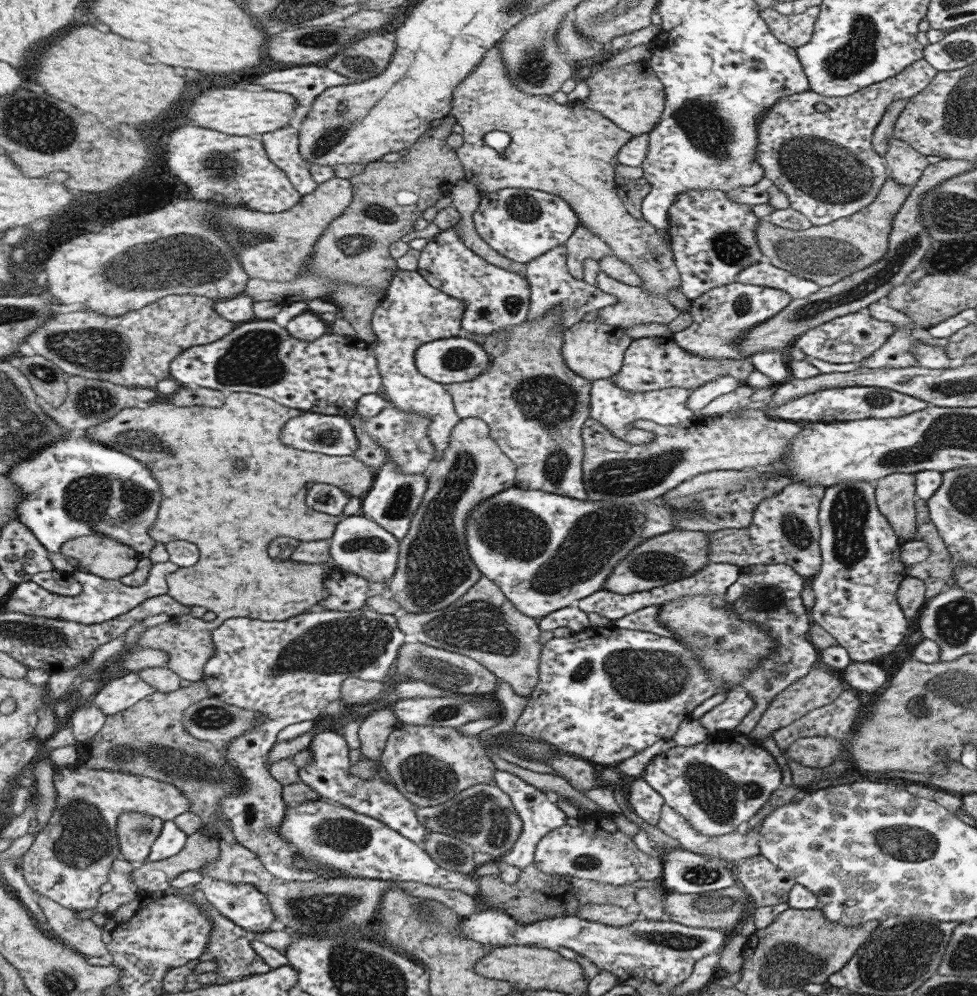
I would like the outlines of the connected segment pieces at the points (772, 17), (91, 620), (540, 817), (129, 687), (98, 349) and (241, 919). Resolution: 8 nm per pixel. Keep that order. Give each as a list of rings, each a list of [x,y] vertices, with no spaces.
[[[768,7],[761,9],[760,15],[780,42],[797,49],[811,40],[819,7],[810,7],[806,12],[794,15],[780,14],[773,7]]]
[[[169,560],[153,564],[149,570],[147,581],[141,587],[129,587],[120,580],[106,580],[84,570],[76,570],[73,577],[82,585],[80,594],[76,596],[60,596],[44,590],[39,584],[26,580],[15,585],[5,597],[5,609],[8,613],[27,614],[30,617],[44,617],[92,625],[110,621],[129,609],[142,604],[153,596],[166,595],[168,592],[167,576],[176,572],[179,567]]]
[[[496,769],[494,778],[495,785],[511,798],[514,809],[516,809],[516,813],[523,823],[522,832],[520,832],[520,836],[518,836],[514,848],[504,856],[501,856],[499,860],[503,860],[506,864],[524,870],[529,865],[533,864],[536,844],[539,844],[540,840],[548,835],[548,832],[553,832],[558,828],[564,827],[566,825],[567,816],[558,808],[555,802],[547,797],[546,793],[526,783],[518,776],[507,771]]]
[[[137,671],[114,678],[103,684],[92,705],[102,709],[106,716],[122,712],[155,691],[146,684]]]
[[[172,294],[170,296],[165,296],[156,302],[152,302],[140,310],[132,310],[126,314],[123,314],[122,316],[104,316],[103,314],[98,314],[97,312],[88,310],[68,313],[54,312],[51,314],[51,317],[46,321],[44,326],[40,326],[38,330],[34,330],[34,332],[32,332],[32,336],[30,336],[30,338],[26,338],[25,343],[34,349],[36,355],[45,357],[47,360],[50,360],[50,362],[54,362],[54,364],[56,364],[56,366],[58,366],[58,368],[60,368],[60,370],[62,370],[68,376],[78,375],[84,376],[84,378],[112,381],[114,384],[126,385],[128,387],[155,389],[155,386],[159,380],[171,375],[170,364],[172,364],[172,360],[174,360],[176,356],[180,356],[182,352],[186,352],[186,349],[188,348],[202,346],[202,344],[212,344],[212,342],[216,342],[216,340],[220,340],[220,338],[224,338],[224,336],[230,334],[232,329],[238,326],[238,324],[222,318],[214,310],[213,304],[215,302],[216,299],[206,298],[205,296],[196,296],[194,294]]]
[[[206,877],[200,882],[196,882],[193,886],[196,887],[196,890],[199,890],[205,897],[207,904],[213,906],[216,912],[229,918],[234,924],[250,933],[267,931],[271,922],[275,920],[266,895],[252,884],[230,884],[230,882],[212,880]]]

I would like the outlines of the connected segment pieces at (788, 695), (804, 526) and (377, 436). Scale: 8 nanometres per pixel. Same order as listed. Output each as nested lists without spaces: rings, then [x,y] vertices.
[[[820,662],[815,663],[804,678],[799,678],[787,690],[783,690],[770,701],[769,708],[766,709],[756,726],[749,732],[748,737],[753,738],[759,744],[763,744],[764,738],[771,736],[778,729],[784,728],[792,721],[804,716],[807,712],[826,706],[836,700],[846,687],[842,679],[834,677],[832,672]]]
[[[792,483],[784,488],[781,488],[779,493],[776,493],[774,496],[765,498],[761,500],[756,508],[753,510],[753,521],[748,528],[724,528],[724,530],[716,530],[716,532],[711,532],[709,534],[709,555],[708,560],[710,563],[728,563],[728,564],[737,564],[740,568],[747,567],[748,565],[763,564],[768,565],[770,563],[782,563],[791,566],[800,576],[804,578],[813,578],[815,574],[821,569],[821,548],[819,545],[819,540],[821,537],[821,526],[819,523],[819,506],[822,500],[822,497],[825,493],[824,485],[812,485],[809,487],[804,483]]]
[[[384,408],[374,417],[354,415],[347,418],[352,425],[358,448],[353,452],[354,459],[368,465],[376,472],[386,461],[392,461],[402,475],[422,475],[434,464],[435,448],[429,437],[431,420],[418,413],[401,411],[398,408]]]

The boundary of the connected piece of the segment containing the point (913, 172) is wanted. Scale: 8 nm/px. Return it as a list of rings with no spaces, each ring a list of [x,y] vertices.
[[[892,136],[884,156],[888,168],[888,176],[901,185],[910,188],[922,176],[923,170],[929,165],[924,153],[914,150],[907,142]]]

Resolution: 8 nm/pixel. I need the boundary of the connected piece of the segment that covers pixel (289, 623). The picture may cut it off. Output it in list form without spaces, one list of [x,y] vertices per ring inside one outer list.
[[[314,610],[308,611],[305,613],[300,613],[299,615],[292,616],[288,620],[281,621],[264,621],[264,620],[256,620],[251,617],[232,617],[231,619],[225,620],[221,626],[218,626],[216,629],[212,629],[212,642],[215,646],[215,653],[213,657],[208,659],[208,662],[204,665],[204,672],[201,676],[201,680],[204,681],[204,684],[208,687],[208,692],[210,697],[216,697],[218,699],[222,699],[226,704],[233,704],[238,708],[248,708],[251,710],[259,710],[261,714],[263,714],[263,721],[258,723],[253,729],[250,729],[244,732],[243,735],[237,736],[235,739],[232,739],[230,742],[226,743],[227,747],[227,762],[229,766],[233,766],[239,774],[241,774],[241,778],[245,780],[245,787],[239,793],[228,793],[226,796],[223,796],[219,802],[220,807],[222,807],[222,813],[230,819],[230,823],[232,823],[232,830],[234,833],[234,837],[236,837],[236,841],[243,845],[247,850],[255,853],[259,859],[262,861],[262,865],[268,870],[270,875],[274,875],[276,878],[280,878],[286,881],[293,882],[311,882],[311,881],[322,881],[325,880],[324,877],[321,877],[320,874],[316,874],[316,872],[308,872],[308,870],[300,870],[300,868],[296,868],[293,863],[293,851],[290,850],[289,844],[286,844],[284,840],[280,838],[278,835],[278,828],[280,828],[280,822],[282,822],[284,818],[285,808],[287,804],[285,804],[282,799],[282,785],[277,782],[275,778],[272,778],[272,775],[269,773],[268,764],[267,764],[267,756],[269,752],[272,750],[277,740],[277,734],[287,726],[291,724],[302,722],[305,720],[313,720],[317,721],[325,712],[326,706],[330,704],[330,702],[336,702],[338,698],[341,698],[341,684],[348,678],[361,678],[365,681],[384,681],[385,678],[388,678],[389,672],[391,672],[391,668],[393,668],[393,664],[397,661],[400,647],[404,644],[404,636],[405,634],[398,628],[397,618],[394,615],[383,615],[377,613],[376,611],[368,610],[358,610],[352,612],[340,612],[340,611],[330,611],[330,610]]]

